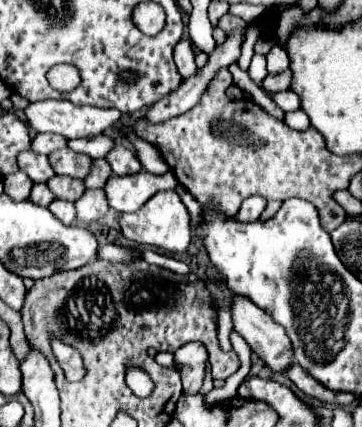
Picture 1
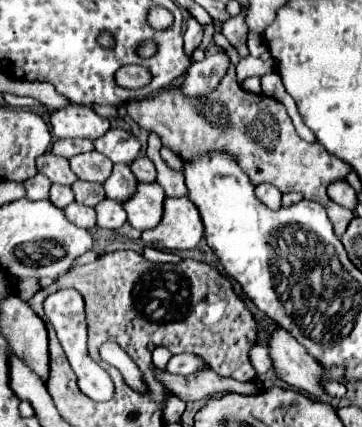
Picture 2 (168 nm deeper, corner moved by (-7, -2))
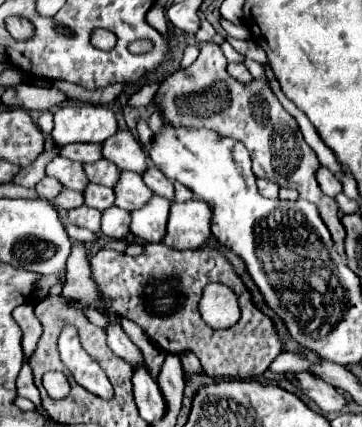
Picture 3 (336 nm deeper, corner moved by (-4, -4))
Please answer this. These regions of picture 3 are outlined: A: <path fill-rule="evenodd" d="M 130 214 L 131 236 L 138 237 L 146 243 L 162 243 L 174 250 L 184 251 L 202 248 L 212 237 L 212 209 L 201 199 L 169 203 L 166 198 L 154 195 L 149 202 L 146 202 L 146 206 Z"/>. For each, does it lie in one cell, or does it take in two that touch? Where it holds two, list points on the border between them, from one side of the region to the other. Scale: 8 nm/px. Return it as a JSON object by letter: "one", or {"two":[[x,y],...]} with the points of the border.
{"A":{"two":[[170,203],[167,223],[162,242]]}}

